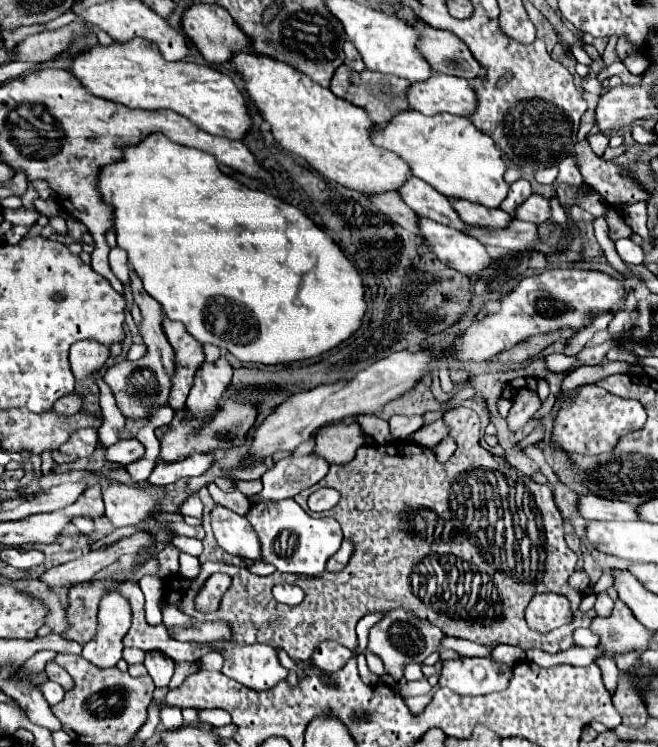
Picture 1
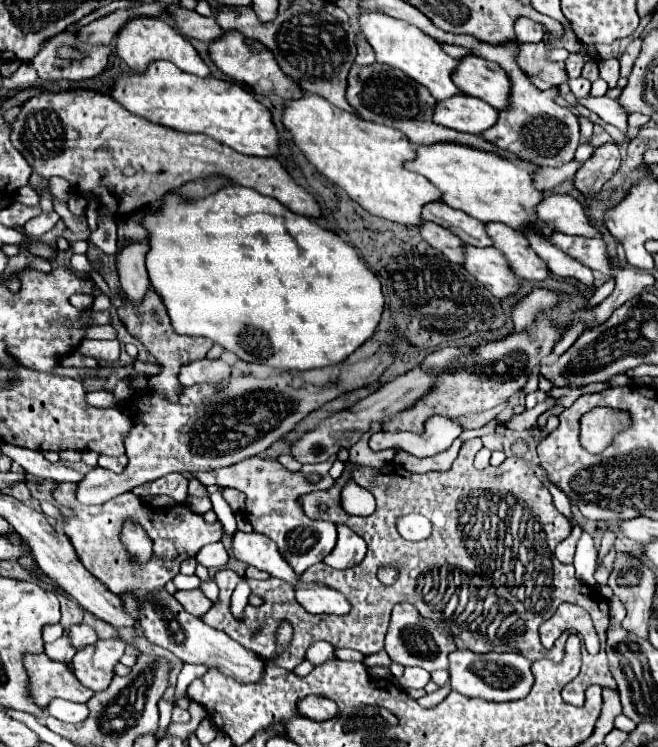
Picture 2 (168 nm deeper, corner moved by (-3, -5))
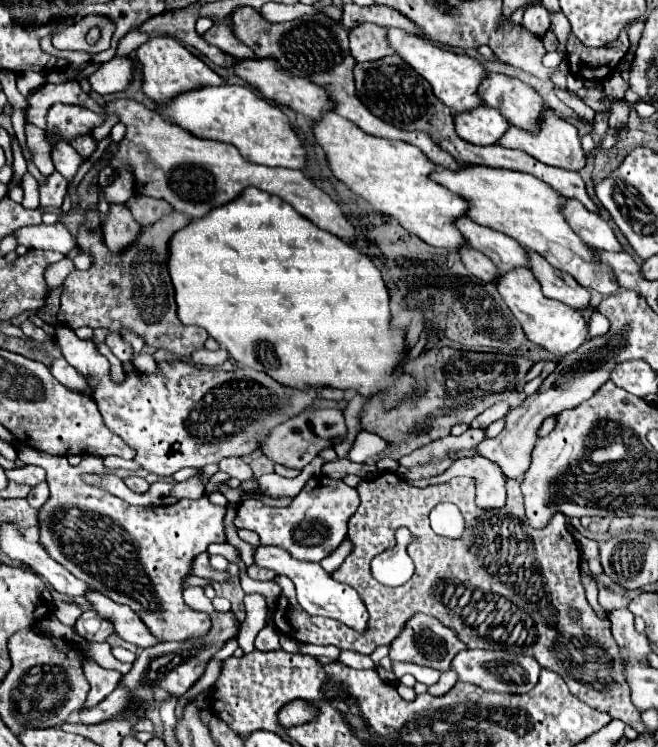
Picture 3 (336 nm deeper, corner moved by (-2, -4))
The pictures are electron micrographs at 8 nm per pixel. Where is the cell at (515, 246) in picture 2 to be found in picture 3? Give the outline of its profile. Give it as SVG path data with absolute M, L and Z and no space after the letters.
M529 253L529 255L531 255L533 275L539 279L545 297L557 299L573 309L589 309L591 291L579 287L575 279L571 279L571 275L563 275L561 271L555 271L555 267L543 261L543 257L535 253Z

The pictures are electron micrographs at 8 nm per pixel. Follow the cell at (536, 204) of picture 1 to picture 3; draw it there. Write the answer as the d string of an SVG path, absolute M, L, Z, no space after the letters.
M565 199L563 215L571 223L571 229L591 247L597 247L603 251L623 251L611 225L603 221L597 213L587 211L579 201Z

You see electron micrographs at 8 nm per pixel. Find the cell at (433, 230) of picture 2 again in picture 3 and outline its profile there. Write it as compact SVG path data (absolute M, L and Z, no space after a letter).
M463 247L463 249L459 249L459 255L463 259L463 265L471 273L475 273L475 277L479 277L479 279L483 279L487 283L495 283L499 279L499 269L495 267L495 263L487 255L479 253L477 249Z

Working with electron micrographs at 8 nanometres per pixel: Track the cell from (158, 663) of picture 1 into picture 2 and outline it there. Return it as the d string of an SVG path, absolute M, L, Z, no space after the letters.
M164 698L158 702L158 710L160 710L160 728L166 730L166 726L170 724L170 716L172 716L172 710L174 710L174 704L172 702L166 702Z

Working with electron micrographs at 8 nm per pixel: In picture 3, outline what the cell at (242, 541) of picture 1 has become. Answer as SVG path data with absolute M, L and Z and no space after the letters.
M259 545L257 551L255 551L255 563L265 567L265 569L271 569L271 571L277 571L281 575L287 575L295 583L299 605L309 615L321 615L321 617L329 617L329 619L341 621L343 625L347 625L347 627L351 627L351 629L355 629L359 633L367 631L369 613L367 613L365 603L361 601L359 593L353 591L353 587L335 581L319 563L299 561L299 559L293 559L287 551L279 549L279 547L263 547L263 545Z

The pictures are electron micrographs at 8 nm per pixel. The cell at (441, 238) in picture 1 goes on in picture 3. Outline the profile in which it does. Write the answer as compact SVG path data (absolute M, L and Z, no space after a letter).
M509 271L509 273L501 275L499 283L495 283L495 285L497 285L499 293L503 295L503 301L515 315L515 319L521 323L527 339L531 343L547 349L549 353L553 353L557 357L557 361L561 361L565 355L577 351L587 341L587 323L581 317L581 313L577 309L567 307L565 303L547 299L541 291L539 281L535 279L535 275L531 271Z

